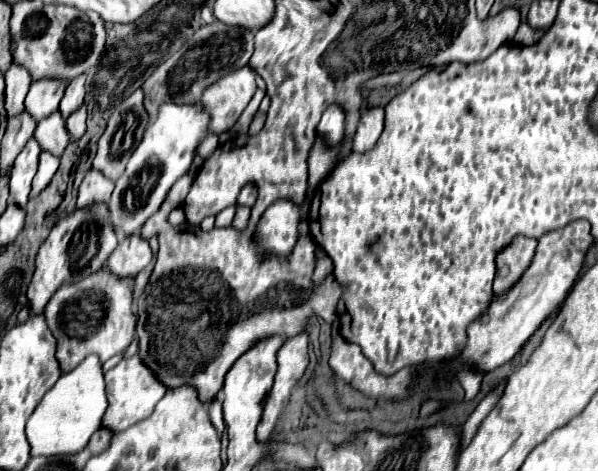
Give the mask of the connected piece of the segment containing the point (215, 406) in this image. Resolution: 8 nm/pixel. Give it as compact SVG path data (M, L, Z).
M213 400L209 404L209 418L213 420L213 426L217 430L217 434L223 434L225 430L225 420L223 420L223 412L221 412L221 402L219 400Z

